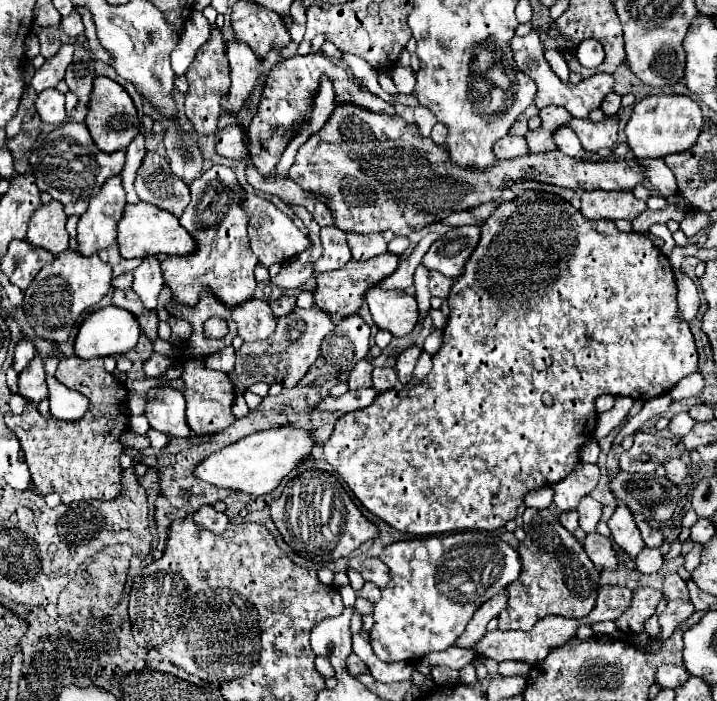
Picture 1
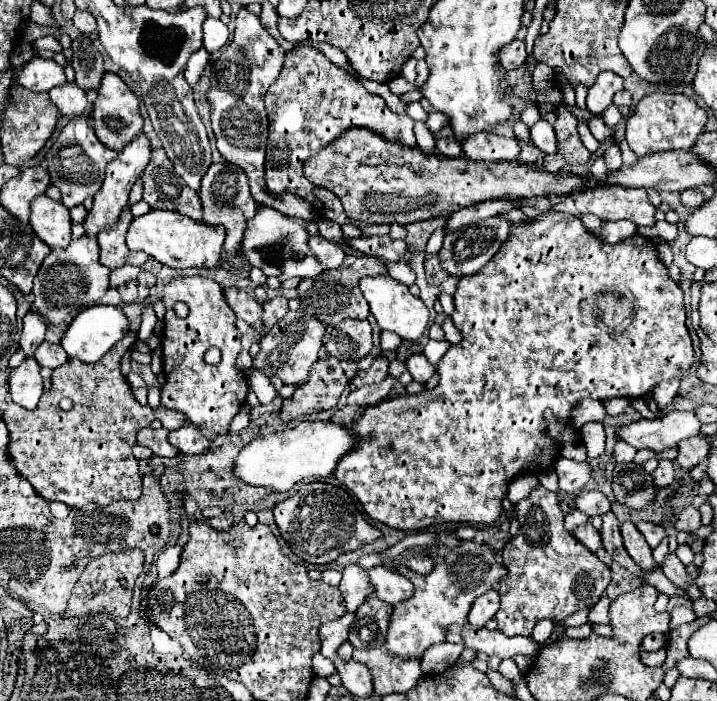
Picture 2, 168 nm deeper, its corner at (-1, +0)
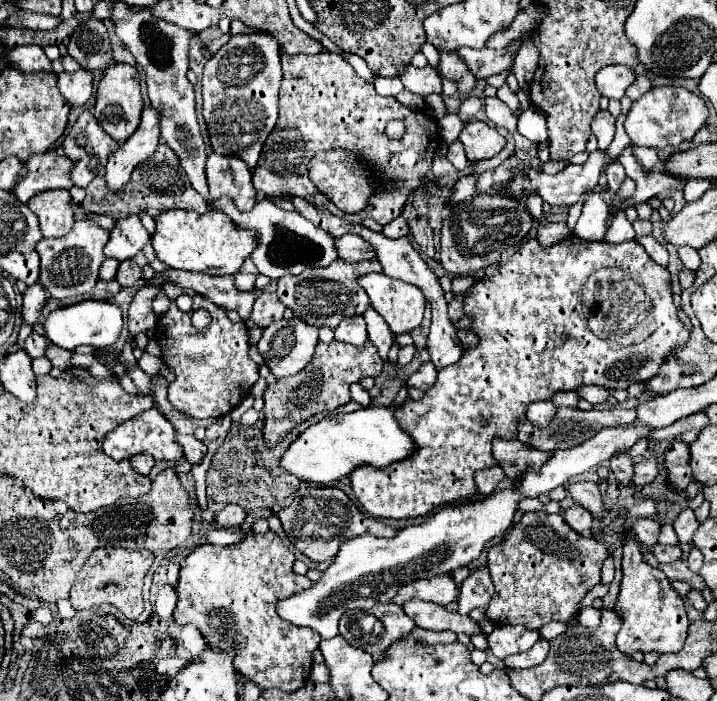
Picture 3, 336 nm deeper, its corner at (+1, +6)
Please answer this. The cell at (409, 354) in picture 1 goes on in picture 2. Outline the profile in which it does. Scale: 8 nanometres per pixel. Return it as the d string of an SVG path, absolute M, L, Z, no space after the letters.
M423 353L411 355L411 357L405 361L405 365L407 365L409 373L413 375L413 381L423 383L423 385L437 373L437 367L431 365Z

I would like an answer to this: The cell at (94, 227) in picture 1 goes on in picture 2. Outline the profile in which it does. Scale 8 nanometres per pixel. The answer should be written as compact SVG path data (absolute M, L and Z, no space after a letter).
M139 133L125 149L119 151L117 159L109 161L107 163L107 171L105 171L105 181L101 185L101 189L95 193L95 199L93 199L93 209L89 211L83 227L85 227L85 233L89 237L95 237L101 229L105 227L113 227L119 219L119 213L123 211L123 207L127 205L127 197L129 197L129 191L131 191L131 185L139 179L139 175L143 173L143 169L147 167L147 161L151 159L151 143L147 139L145 133Z

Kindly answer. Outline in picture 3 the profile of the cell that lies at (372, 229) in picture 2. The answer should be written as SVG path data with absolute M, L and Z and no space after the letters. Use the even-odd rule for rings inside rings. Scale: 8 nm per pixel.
M325 51L317 55L281 55L281 65L283 81L279 89L279 119L275 129L269 133L269 139L261 151L261 159L255 167L255 189L271 197L303 197L315 207L325 207L349 223L361 223L365 217L371 217L379 225L391 223L401 215L409 195L423 183L431 169L433 151L439 145L437 123L427 119L423 111L407 109L393 97L377 95L375 87L353 75L353 69L335 53ZM391 119L405 121L405 135L401 139L389 139L385 135L385 125ZM337 147L361 155L369 165L379 169L387 181L385 191L375 195L369 207L357 215L341 213L335 203L325 199L325 195L307 177L309 159L317 151Z

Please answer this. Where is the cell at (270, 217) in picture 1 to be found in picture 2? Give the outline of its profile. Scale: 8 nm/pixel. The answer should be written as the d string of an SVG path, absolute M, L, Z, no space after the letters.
M311 237L309 247L317 255L317 259L323 263L325 269L335 269L343 263L345 251L333 241L327 241L327 239L321 239L321 237Z

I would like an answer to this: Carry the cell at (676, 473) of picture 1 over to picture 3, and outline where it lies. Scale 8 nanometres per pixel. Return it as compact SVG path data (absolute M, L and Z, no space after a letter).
M655 457L643 459L643 461L635 463L635 475L633 475L633 485L647 485L647 483L653 483L657 475L659 475L657 459L655 459Z

